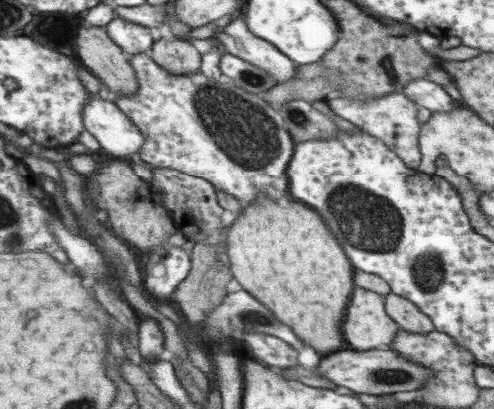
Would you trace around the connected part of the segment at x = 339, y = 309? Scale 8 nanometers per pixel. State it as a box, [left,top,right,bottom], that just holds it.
[224,193,352,354]

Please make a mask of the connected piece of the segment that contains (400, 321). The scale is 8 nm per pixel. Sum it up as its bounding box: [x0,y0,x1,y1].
[384,294,435,334]

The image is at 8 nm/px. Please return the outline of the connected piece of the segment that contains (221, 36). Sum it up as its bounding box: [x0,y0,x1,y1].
[212,16,296,84]

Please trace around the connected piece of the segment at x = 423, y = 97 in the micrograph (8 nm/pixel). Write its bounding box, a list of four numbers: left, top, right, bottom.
[400,78,453,112]

